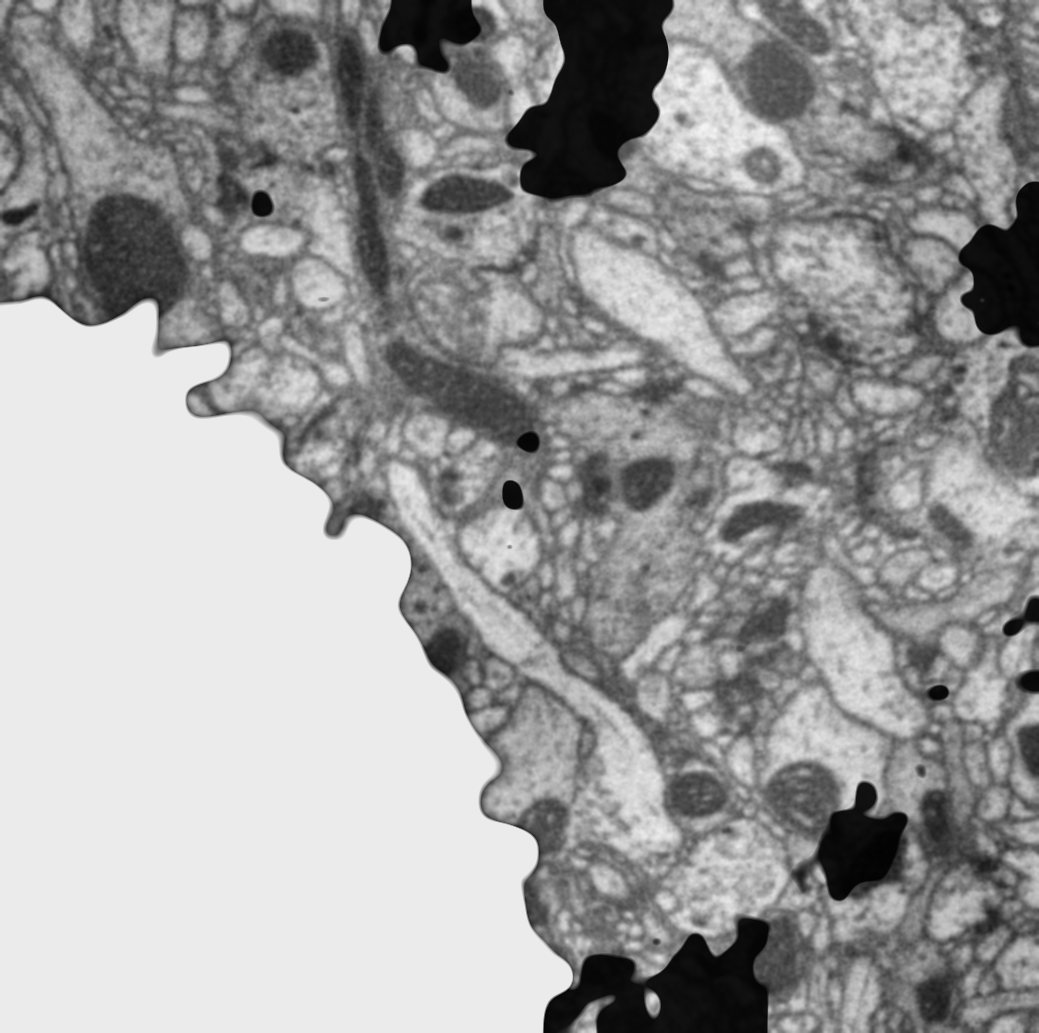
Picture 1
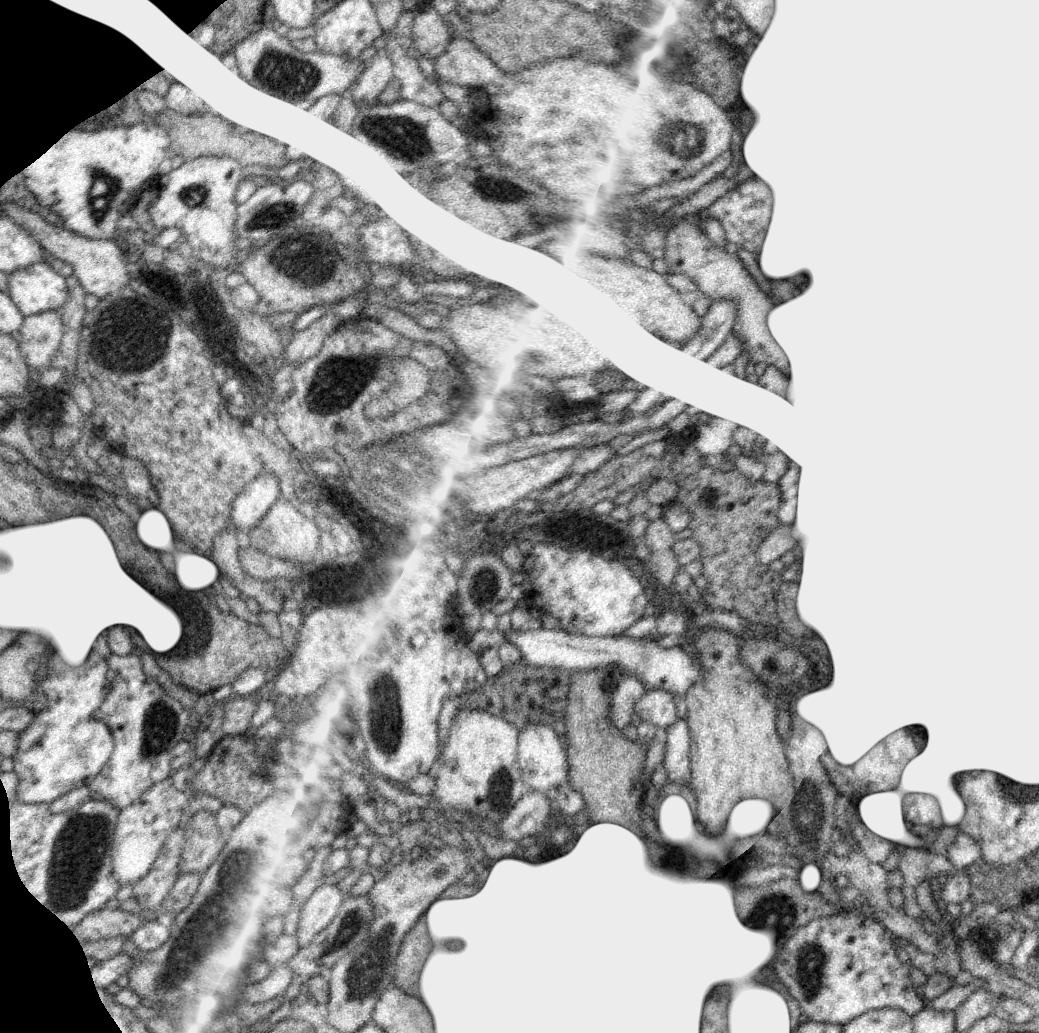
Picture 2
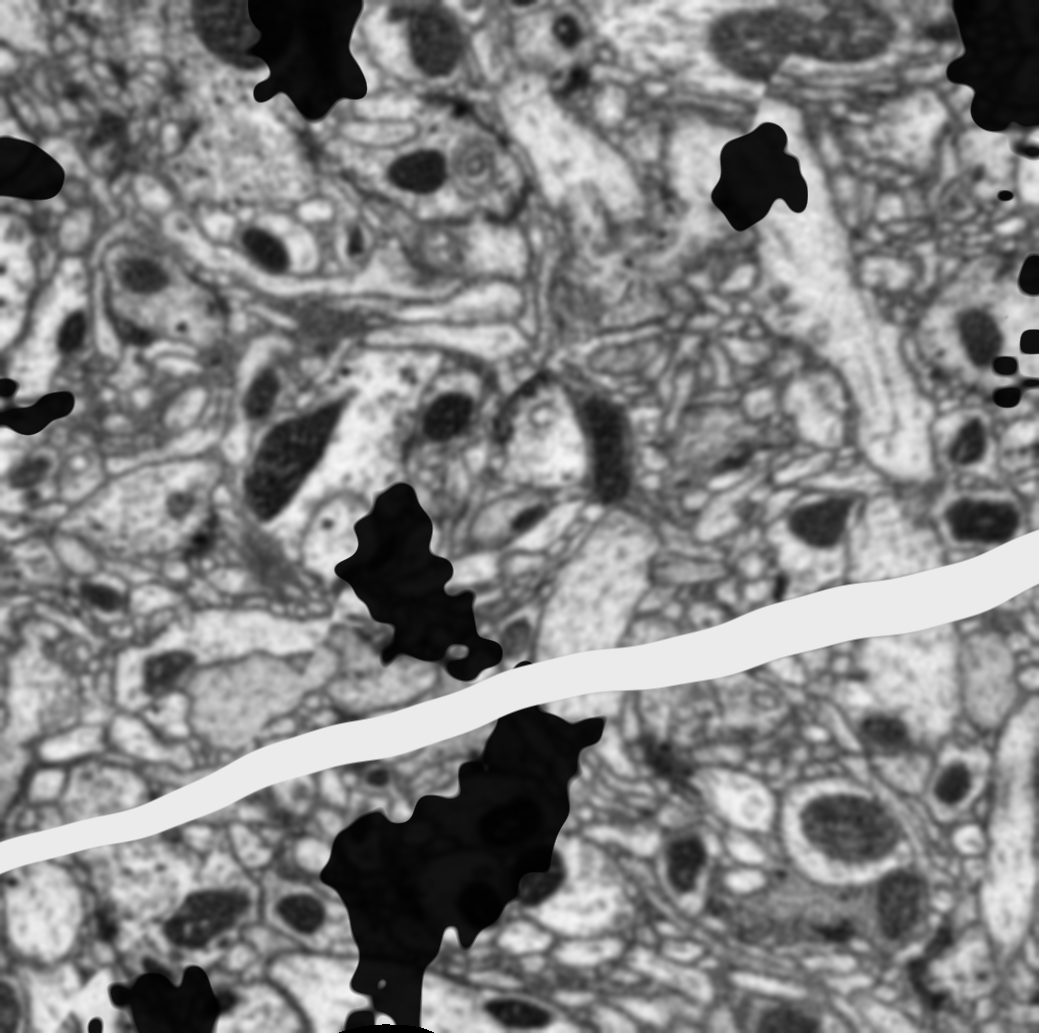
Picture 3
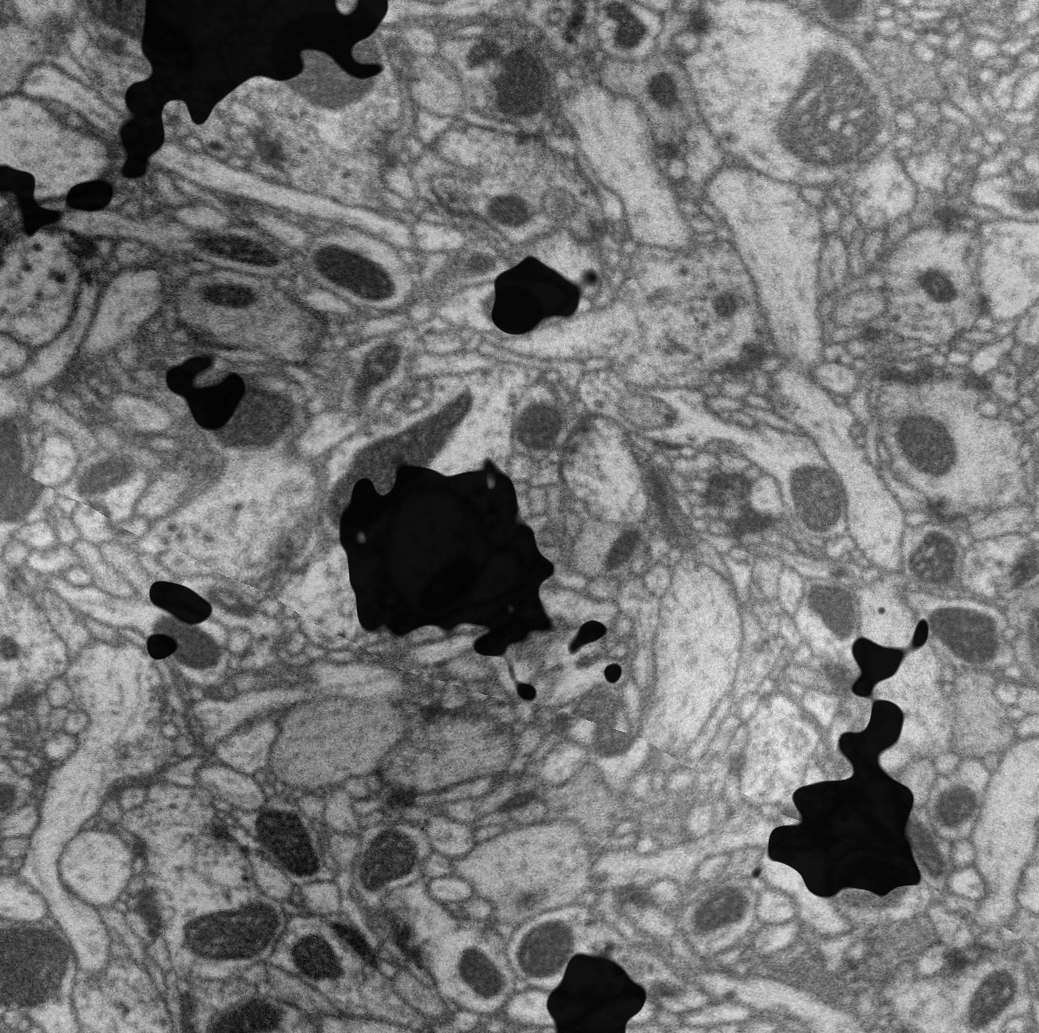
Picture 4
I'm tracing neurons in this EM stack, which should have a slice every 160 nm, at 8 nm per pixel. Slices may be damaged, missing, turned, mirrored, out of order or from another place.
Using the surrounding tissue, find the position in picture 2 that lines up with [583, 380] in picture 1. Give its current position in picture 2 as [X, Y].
[596, 460]

